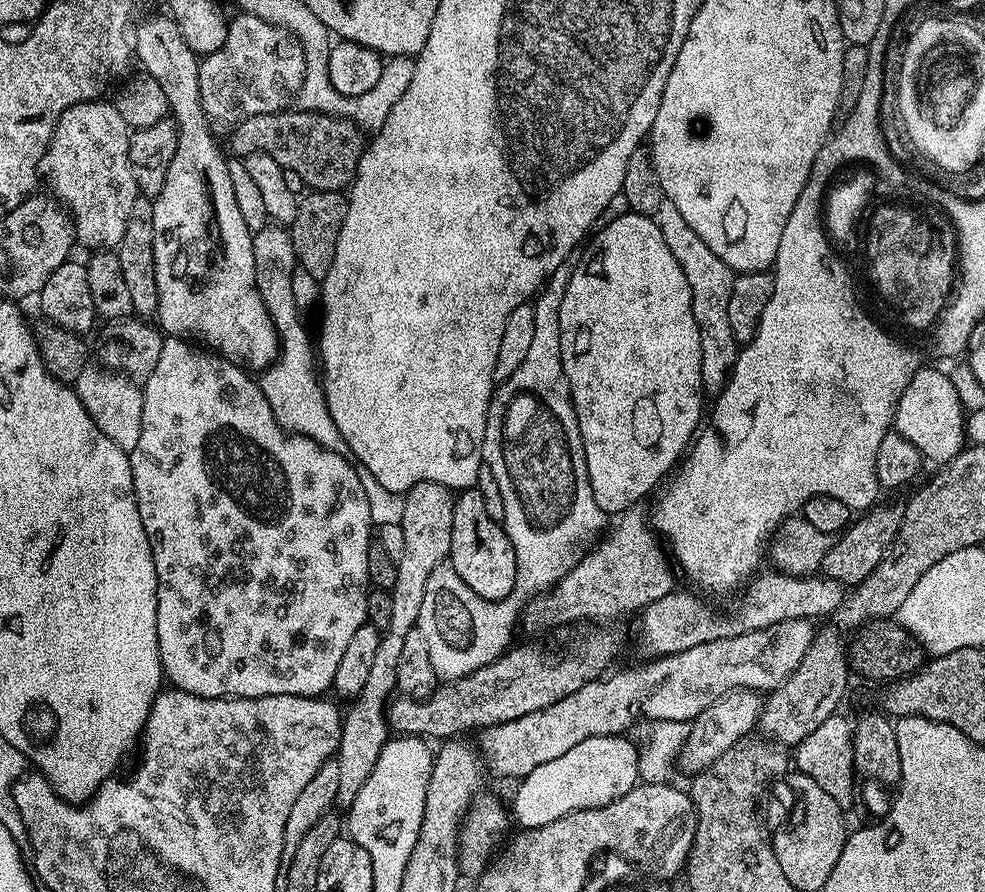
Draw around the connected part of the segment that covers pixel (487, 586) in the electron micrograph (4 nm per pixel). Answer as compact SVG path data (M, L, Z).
M477 487L463 489L455 497L453 508L453 525L447 557L450 567L456 571L458 578L462 578L462 582L466 582L466 586L470 586L470 590L474 590L474 594L478 594L484 599L504 600L514 588L516 555L503 523L497 517L496 520L492 517L492 512L488 509L491 508L489 501L482 498Z

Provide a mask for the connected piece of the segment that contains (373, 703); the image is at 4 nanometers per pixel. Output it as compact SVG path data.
M370 666L370 675L366 677L366 686L351 701L352 704L342 716L340 726L340 747L335 759L338 762L338 794L336 804L351 806L358 790L362 790L366 778L370 778L370 770L374 770L374 762L378 762L378 754L382 754L382 746L390 739L387 707L397 691L396 675L398 666L394 668L374 668Z

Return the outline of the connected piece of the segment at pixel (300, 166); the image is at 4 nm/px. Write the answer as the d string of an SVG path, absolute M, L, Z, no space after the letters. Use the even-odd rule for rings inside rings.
M281 110L270 114L258 114L254 118L246 118L235 125L236 148L241 157L251 152L265 152L274 158L286 170L295 170L302 176L305 189L317 192L344 192L356 178L356 167L366 147L365 133L353 120L345 120L342 116L327 116L321 112L305 112Z

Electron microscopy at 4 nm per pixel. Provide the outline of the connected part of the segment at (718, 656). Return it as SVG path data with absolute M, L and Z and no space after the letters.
M787 620L778 622L774 626L766 626L762 630L754 630L730 638L718 638L714 642L702 642L698 646L690 646L690 650L651 659L650 664L628 668L625 672L613 671L599 680L586 682L586 686L574 690L574 694L566 694L566 698L542 710L534 710L522 718L514 718L505 724L483 729L479 733L478 751L487 767L489 769L492 767L496 772L501 770L506 757L514 758L518 776L523 778L530 774L530 770L538 770L538 766L546 762L554 762L554 758L562 758L566 750L574 750L574 746L578 746L578 742L586 742L586 738L618 736L627 733L629 731L627 728L631 729L641 719L640 715L644 715L643 719L648 722L665 720L691 722L711 703L716 702L728 692L752 689L757 694L767 694L773 688L780 688L782 682L786 682L790 674L794 674L794 670L802 662L806 652L810 650L813 635L813 621Z

